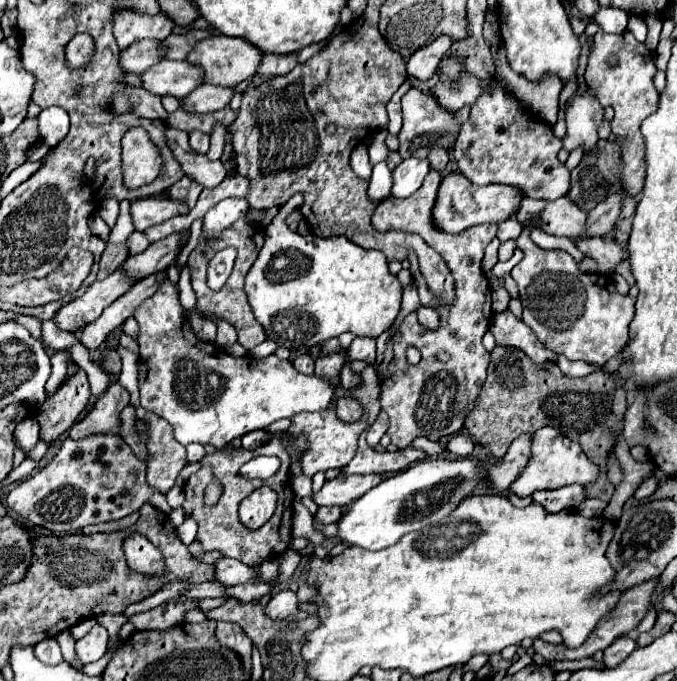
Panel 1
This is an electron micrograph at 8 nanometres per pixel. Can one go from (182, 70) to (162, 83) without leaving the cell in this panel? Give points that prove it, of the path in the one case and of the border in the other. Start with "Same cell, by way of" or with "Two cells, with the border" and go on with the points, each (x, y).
Same cell, by way of (158, 81)

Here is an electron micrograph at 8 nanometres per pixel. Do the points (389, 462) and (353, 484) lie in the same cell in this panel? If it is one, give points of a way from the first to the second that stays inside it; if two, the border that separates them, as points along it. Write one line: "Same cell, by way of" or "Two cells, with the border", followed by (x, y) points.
Two cells, with the border (341, 474), (385, 474)

